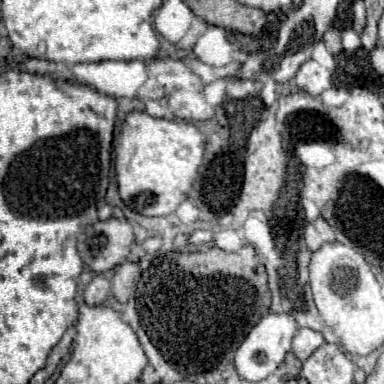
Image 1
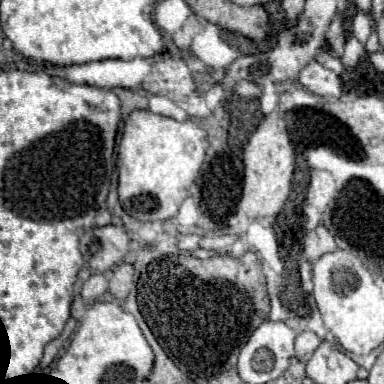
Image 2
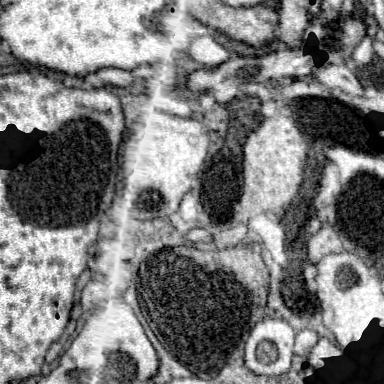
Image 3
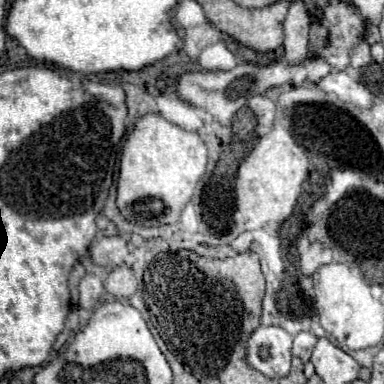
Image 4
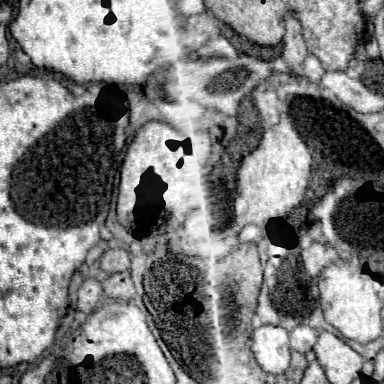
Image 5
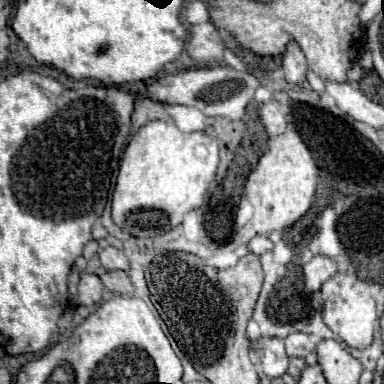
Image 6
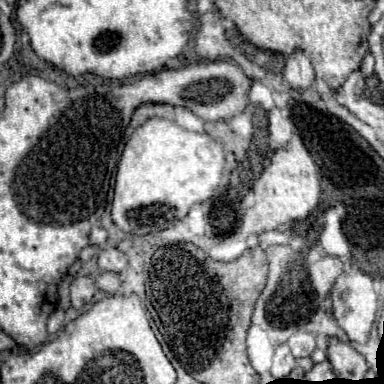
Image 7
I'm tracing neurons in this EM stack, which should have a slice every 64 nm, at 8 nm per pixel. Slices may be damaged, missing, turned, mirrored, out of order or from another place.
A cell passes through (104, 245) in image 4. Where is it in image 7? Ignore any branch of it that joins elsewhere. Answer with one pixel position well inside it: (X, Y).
(110, 260)

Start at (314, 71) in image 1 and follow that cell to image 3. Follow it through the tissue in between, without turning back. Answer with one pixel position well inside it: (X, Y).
(337, 76)

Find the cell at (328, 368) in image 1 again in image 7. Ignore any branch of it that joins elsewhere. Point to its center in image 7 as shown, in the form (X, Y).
(350, 366)

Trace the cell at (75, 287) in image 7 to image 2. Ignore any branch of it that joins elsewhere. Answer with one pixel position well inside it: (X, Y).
(96, 286)

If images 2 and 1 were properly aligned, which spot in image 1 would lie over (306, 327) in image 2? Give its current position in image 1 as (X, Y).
(304, 325)

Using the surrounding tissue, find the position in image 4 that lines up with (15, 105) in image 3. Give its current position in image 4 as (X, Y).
(16, 98)

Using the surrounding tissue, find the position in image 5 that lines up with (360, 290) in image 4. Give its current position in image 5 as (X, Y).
(363, 282)

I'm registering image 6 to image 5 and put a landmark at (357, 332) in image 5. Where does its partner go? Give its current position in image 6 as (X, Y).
(356, 341)

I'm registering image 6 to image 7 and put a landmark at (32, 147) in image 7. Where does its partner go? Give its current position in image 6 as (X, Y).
(28, 135)

